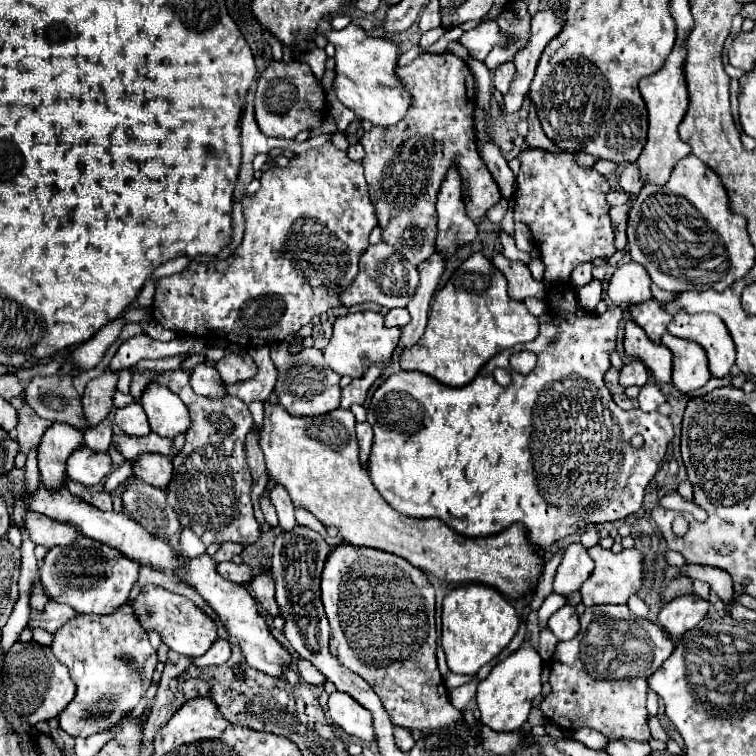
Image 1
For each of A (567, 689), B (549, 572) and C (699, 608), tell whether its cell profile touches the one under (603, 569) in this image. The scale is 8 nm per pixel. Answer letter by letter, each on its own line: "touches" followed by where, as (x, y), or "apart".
A: touches (608, 603)
B: apart
C: apart

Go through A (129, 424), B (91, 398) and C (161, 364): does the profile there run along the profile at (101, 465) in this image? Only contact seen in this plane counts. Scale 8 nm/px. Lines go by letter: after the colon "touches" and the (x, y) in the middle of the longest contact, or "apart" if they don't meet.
A: apart
B: apart
C: apart

